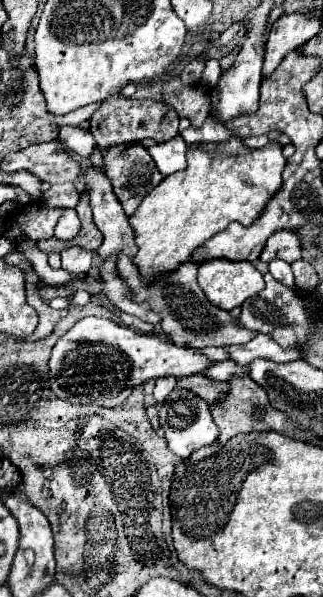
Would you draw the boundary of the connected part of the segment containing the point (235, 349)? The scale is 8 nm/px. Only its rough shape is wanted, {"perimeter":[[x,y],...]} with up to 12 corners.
{"perimeter":[[257,334],[225,350],[237,364],[255,358],[291,362],[305,358],[301,346],[283,350],[271,336]]}

